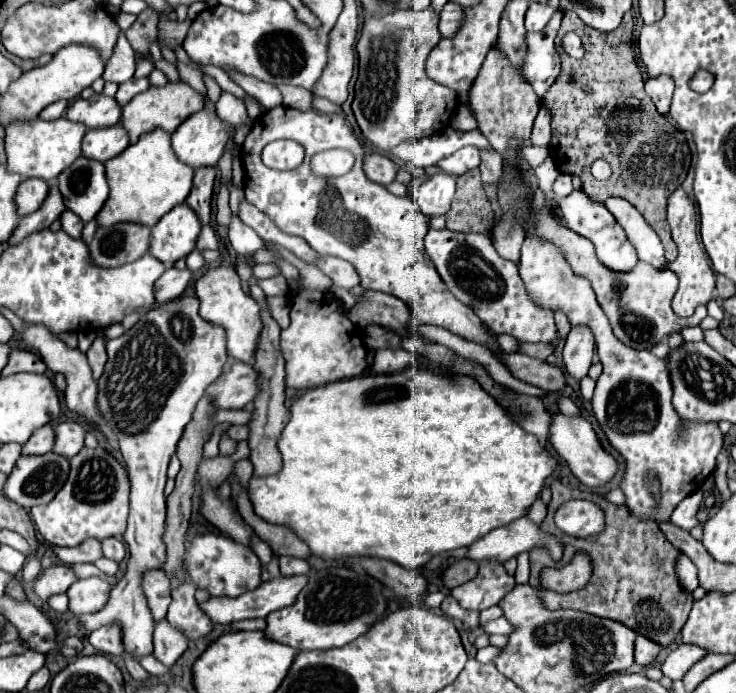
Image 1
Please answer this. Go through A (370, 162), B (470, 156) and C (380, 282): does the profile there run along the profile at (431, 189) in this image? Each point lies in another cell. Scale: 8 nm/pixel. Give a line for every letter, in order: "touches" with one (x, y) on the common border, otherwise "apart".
A: apart
B: touches (447, 173)
C: touches (419, 207)

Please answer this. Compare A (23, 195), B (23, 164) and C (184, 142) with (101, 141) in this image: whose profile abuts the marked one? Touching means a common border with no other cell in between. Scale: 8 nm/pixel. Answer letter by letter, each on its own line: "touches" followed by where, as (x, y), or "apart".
A: apart
B: touches (81, 142)
C: apart

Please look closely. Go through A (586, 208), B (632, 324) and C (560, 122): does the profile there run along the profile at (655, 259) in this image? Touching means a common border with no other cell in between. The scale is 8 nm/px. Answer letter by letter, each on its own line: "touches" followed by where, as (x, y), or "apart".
A: touches (623, 230)
B: touches (651, 264)
C: touches (644, 219)

